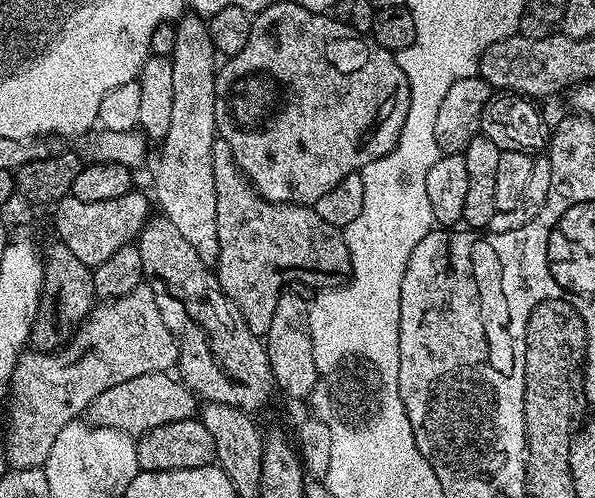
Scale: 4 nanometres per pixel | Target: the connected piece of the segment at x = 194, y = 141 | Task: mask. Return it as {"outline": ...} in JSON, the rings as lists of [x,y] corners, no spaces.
{"outline":[[[184,16],[174,23],[175,35],[177,40],[173,43],[173,52],[170,54],[170,60],[173,64],[173,108],[169,112],[169,132],[161,139],[163,146],[159,150],[159,159],[155,162],[155,198],[159,201],[162,217],[168,218],[172,224],[177,227],[177,232],[181,232],[181,236],[185,236],[185,240],[189,240],[189,244],[193,244],[193,248],[197,252],[197,256],[201,256],[201,260],[208,264],[215,264],[219,261],[219,245],[217,244],[217,186],[213,180],[213,144],[217,137],[215,128],[215,75],[217,73],[217,53],[213,40],[210,39],[210,28],[208,23],[199,16]]]}

